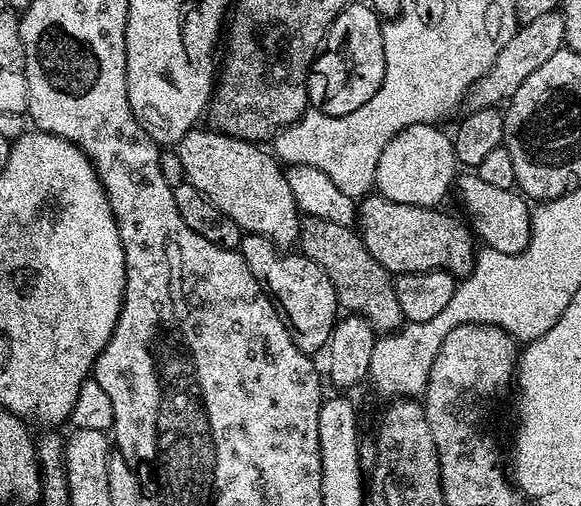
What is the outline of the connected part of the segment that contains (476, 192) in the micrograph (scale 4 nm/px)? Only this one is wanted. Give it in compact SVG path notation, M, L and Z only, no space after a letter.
M466 170L463 173L463 176L461 173L457 177L456 192L458 190L458 200L466 211L465 219L475 237L485 247L496 250L500 254L523 252L530 241L531 205L517 191L500 190L482 181L477 171Z

